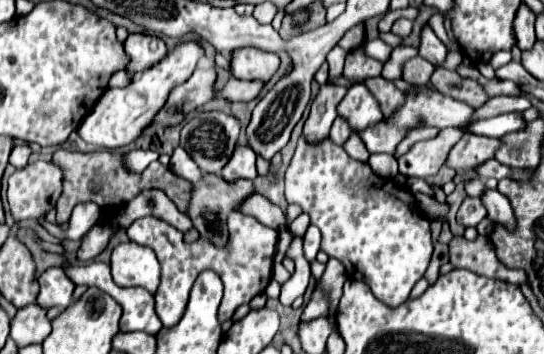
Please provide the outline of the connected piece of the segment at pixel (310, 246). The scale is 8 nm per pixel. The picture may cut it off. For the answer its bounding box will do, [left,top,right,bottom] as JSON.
[303,226,321,262]

